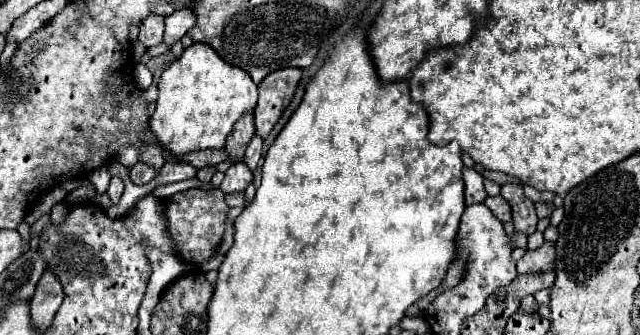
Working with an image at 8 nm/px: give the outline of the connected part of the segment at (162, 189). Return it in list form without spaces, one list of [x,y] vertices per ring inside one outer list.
[[[196,177],[193,179],[176,182],[172,184],[157,186],[152,194],[158,198],[167,199],[178,192],[183,192],[190,188],[212,189],[211,185],[201,183]]]

